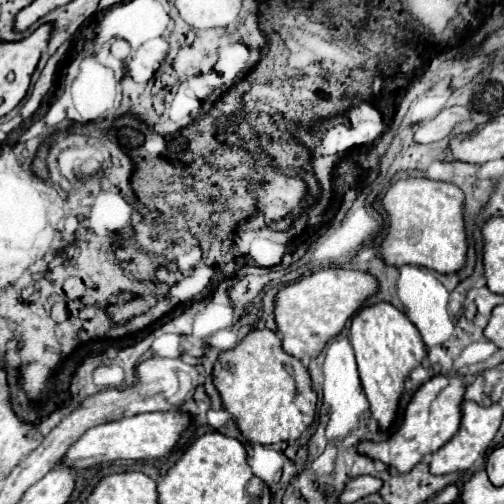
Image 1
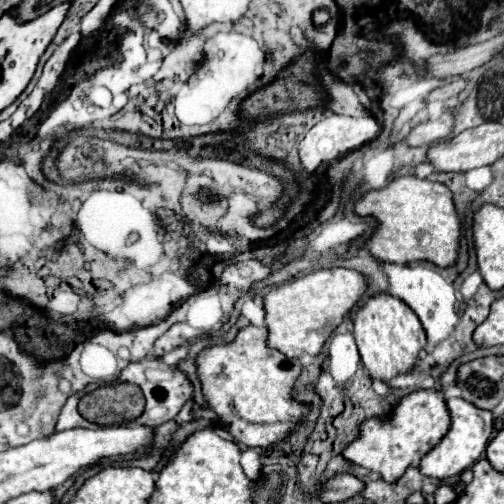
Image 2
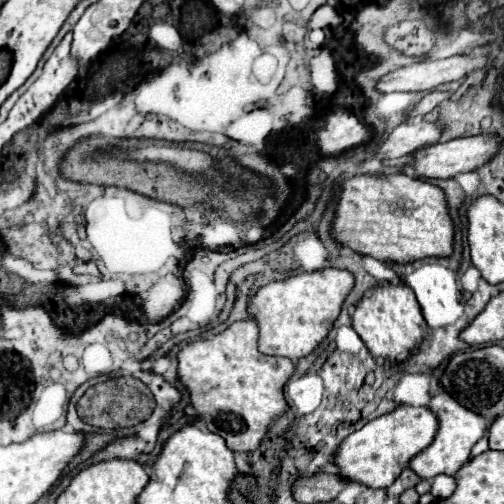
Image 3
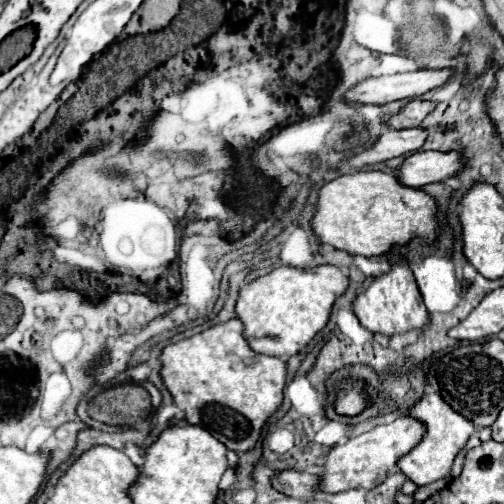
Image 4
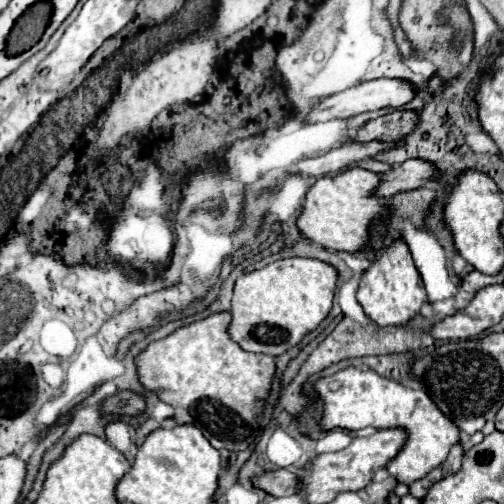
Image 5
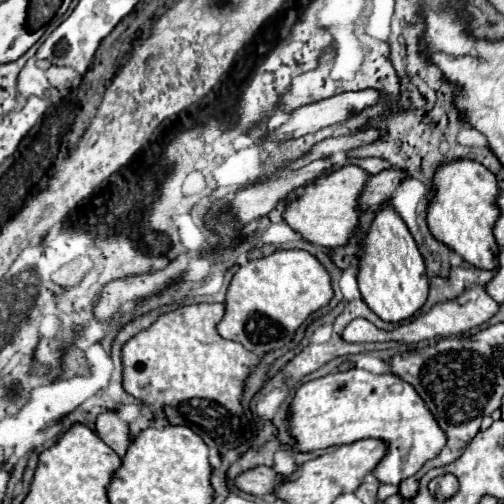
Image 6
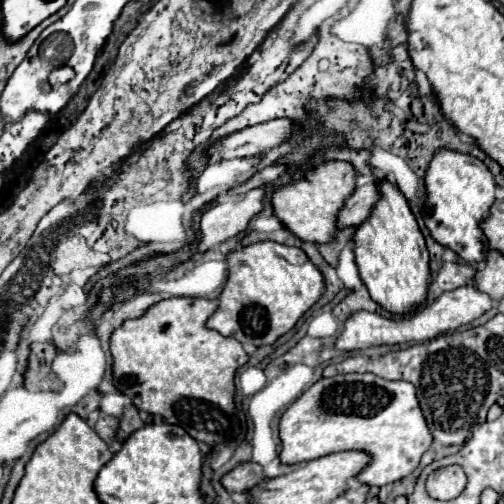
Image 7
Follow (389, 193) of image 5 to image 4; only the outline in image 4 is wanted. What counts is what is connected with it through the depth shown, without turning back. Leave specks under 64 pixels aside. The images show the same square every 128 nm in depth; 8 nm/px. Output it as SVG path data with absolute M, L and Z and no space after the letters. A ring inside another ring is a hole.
M414 152L410 154L400 168L400 182L404 186L422 188L432 182L442 182L450 176L456 176L464 168L464 156L460 152Z

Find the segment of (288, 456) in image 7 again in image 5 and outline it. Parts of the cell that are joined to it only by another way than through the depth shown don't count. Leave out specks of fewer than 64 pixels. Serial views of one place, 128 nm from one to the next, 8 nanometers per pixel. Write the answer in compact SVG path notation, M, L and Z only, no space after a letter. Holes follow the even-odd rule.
M346 368L328 378L320 378L316 382L316 392L324 400L322 428L346 428L346 430L362 430L366 426L374 428L406 428L408 440L406 446L398 452L398 456L386 466L388 472L402 484L412 484L422 480L434 468L440 468L454 444L462 440L460 428L440 412L440 408L432 402L428 392L412 390L394 380L382 378L372 370Z

